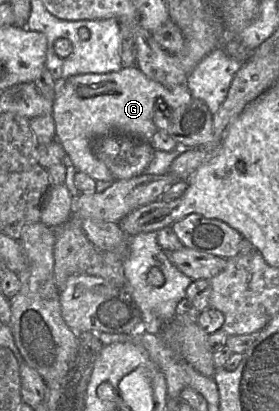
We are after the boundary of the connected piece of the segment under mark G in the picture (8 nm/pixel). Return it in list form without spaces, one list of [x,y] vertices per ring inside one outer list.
[[[137,66],[123,67],[120,71],[104,74],[73,75],[66,79],[61,94],[53,102],[52,115],[56,125],[55,138],[60,142],[65,154],[70,157],[77,170],[88,174],[96,181],[114,181],[111,171],[93,153],[92,143],[101,136],[113,133],[126,134],[144,141],[151,141],[151,138],[158,130],[154,122],[156,109],[162,113],[162,109],[165,108],[170,111],[175,110],[189,104],[191,100],[192,96],[187,83],[167,88],[163,84],[148,78]]]

